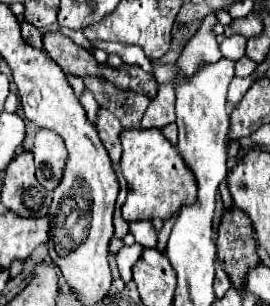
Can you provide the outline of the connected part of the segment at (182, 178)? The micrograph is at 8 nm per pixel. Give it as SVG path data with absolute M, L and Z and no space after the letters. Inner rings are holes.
M128 129L122 131L122 175L128 183L128 197L122 207L126 221L170 219L182 207L196 203L196 179L180 157L178 149L162 135L160 129Z

